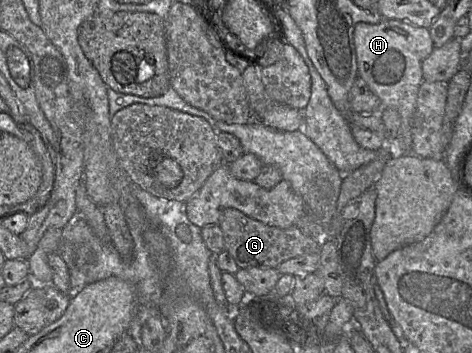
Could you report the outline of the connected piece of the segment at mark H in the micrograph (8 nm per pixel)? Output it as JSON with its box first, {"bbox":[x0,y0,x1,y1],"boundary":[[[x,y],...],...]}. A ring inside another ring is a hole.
{"bbox":[353,19,434,154],"boundary":[[[382,19],[378,24],[358,22],[353,32],[358,76],[379,98],[382,108],[394,108],[400,115],[399,133],[387,142],[391,154],[411,153],[412,118],[418,90],[423,82],[422,62],[431,54],[434,44],[428,28],[396,19]]]}

